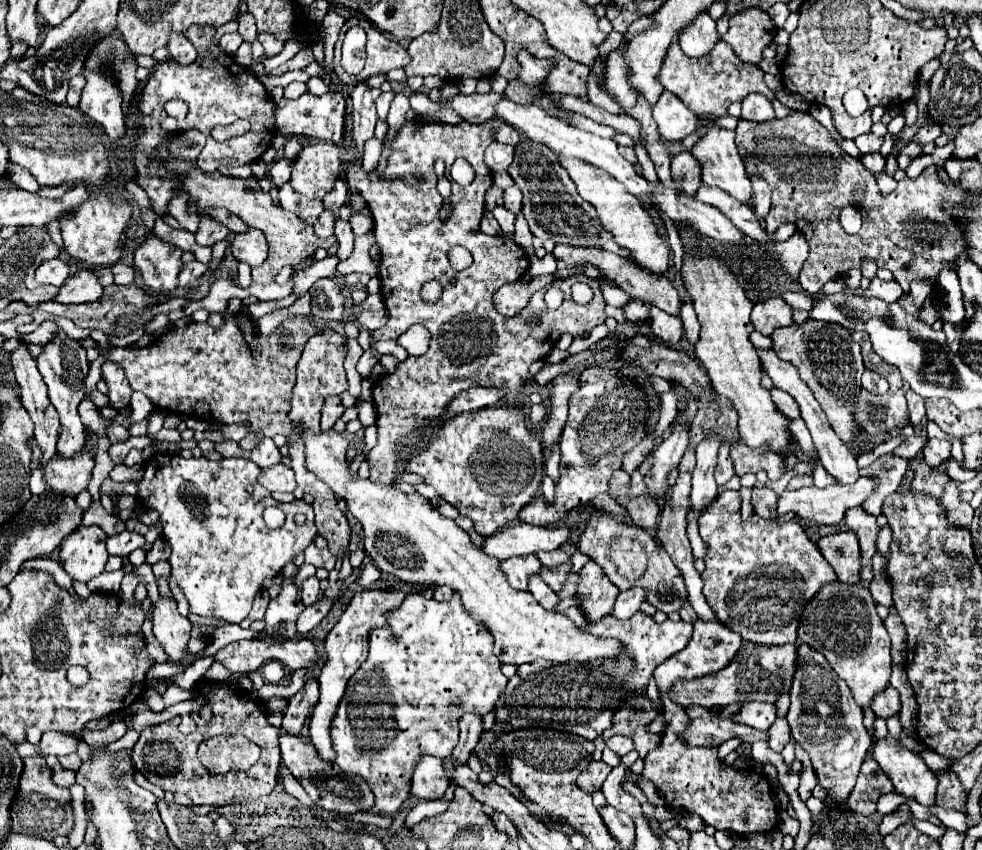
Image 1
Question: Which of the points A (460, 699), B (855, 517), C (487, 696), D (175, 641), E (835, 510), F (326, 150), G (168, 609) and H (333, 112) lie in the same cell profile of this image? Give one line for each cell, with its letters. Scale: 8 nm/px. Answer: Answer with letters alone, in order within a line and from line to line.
A C
B
D G
E
F
H

